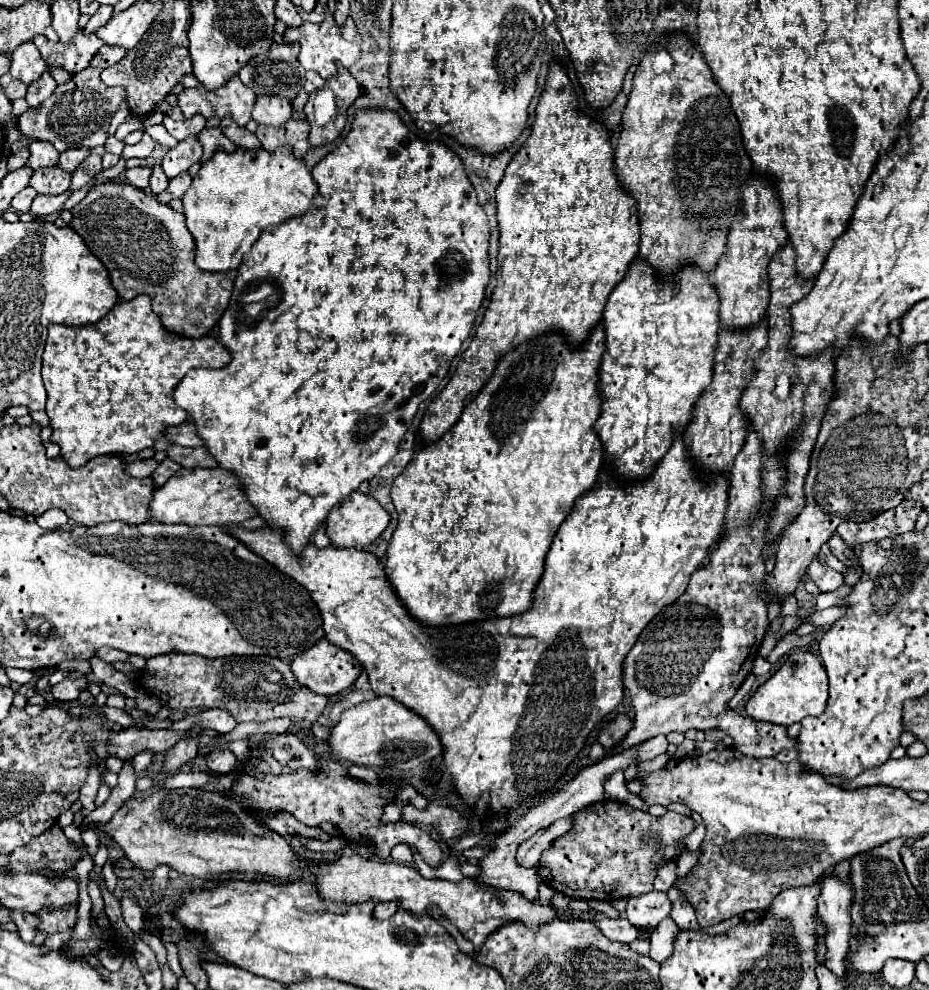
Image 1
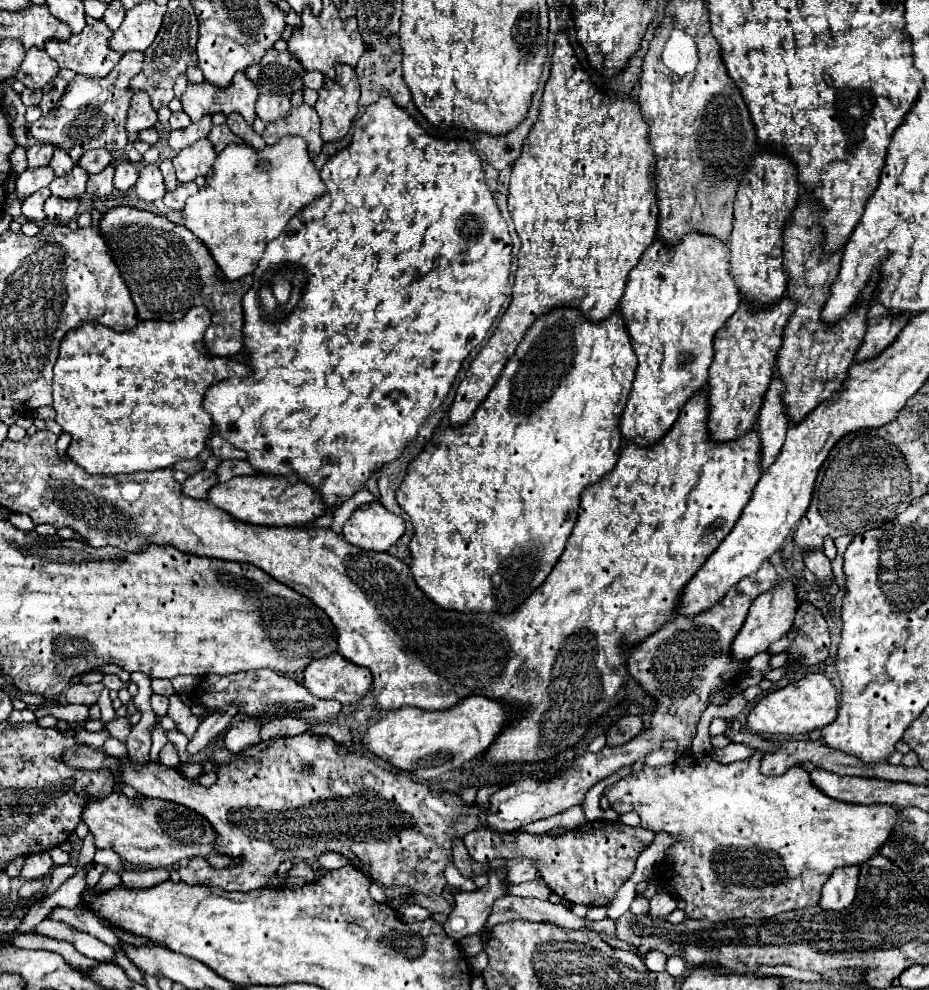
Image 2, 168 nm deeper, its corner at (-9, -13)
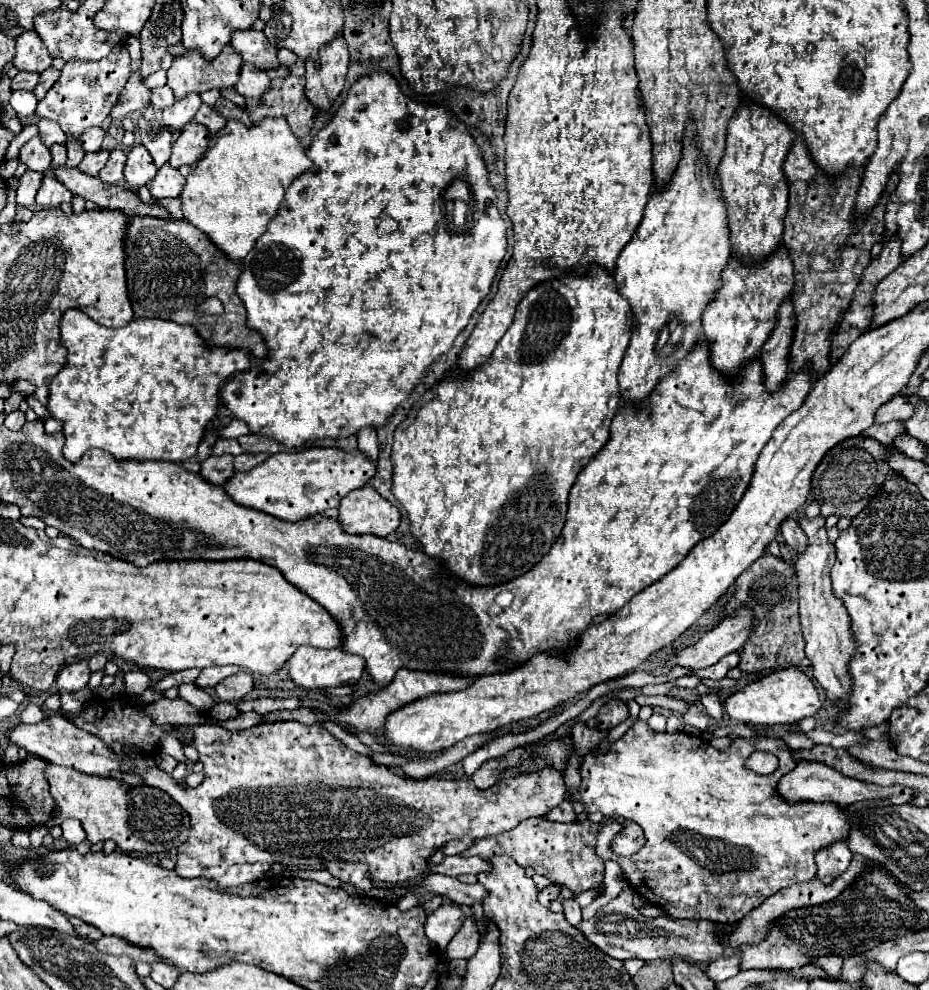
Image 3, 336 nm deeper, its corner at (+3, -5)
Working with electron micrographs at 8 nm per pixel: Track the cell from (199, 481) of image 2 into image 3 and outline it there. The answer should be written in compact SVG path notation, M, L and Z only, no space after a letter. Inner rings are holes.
M212 456L212 458L206 458L200 464L200 476L206 482L210 482L210 484L218 484L220 486L234 474L232 460L234 460L234 456Z

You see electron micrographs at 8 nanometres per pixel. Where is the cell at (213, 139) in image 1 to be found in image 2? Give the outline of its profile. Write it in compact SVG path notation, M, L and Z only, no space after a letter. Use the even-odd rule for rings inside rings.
M228 124L212 126L212 130L210 130L208 138L210 138L210 142L214 144L214 148L216 148L216 152L218 152L218 154L220 154L220 152L230 144L230 142L242 142L238 136L234 136L234 134L230 132Z

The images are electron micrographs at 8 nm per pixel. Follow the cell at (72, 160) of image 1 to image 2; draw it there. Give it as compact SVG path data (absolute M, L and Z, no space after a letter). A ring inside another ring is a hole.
M104 148L90 150L86 152L86 156L82 156L82 160L78 160L78 164L82 164L82 168L86 168L90 174L102 172L110 162L112 162L112 154Z

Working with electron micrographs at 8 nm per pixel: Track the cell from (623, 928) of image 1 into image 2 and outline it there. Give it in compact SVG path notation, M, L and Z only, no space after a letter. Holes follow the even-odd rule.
M502 896L494 900L492 914L490 914L490 926L496 926L498 922L510 922L510 920L530 920L530 922L552 922L562 928L578 930L580 926L588 926L594 932L606 932L610 936L616 936L614 932L614 920L604 918L600 922L586 922L578 918L570 908L564 904L552 904L538 898L522 898L522 896Z

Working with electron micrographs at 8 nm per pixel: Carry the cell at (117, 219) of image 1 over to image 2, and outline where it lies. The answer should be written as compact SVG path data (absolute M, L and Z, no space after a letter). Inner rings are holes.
M122 206L112 208L100 220L100 230L112 248L112 256L142 320L172 322L180 320L194 306L206 306L212 314L212 326L204 334L206 348L214 356L238 356L244 352L242 296L248 292L252 276L236 282L226 280L202 240L186 226L172 224L152 212Z

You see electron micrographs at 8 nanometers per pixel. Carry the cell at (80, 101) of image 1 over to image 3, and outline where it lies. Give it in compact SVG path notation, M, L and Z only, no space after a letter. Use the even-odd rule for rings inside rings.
M118 46L110 52L110 56L98 60L98 62L80 62L72 60L66 62L58 82L48 90L44 100L38 102L38 108L34 112L36 120L52 120L60 124L64 134L68 136L68 142L78 138L86 128L92 126L104 126L110 110L116 106L118 96L124 88L124 84L130 78L130 56L126 46Z

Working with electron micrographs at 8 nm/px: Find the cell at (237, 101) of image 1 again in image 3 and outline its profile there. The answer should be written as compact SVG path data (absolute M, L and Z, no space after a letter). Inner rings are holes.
M228 44L212 62L206 62L196 52L186 52L174 58L168 70L168 86L174 90L176 100L186 98L190 92L202 94L212 88L234 88L240 76L242 58Z

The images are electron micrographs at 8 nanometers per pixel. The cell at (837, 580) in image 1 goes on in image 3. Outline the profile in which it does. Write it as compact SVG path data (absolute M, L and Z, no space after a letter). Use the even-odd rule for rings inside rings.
M786 518L780 526L782 536L786 540L786 544L794 550L794 552L802 552L802 548L806 548L806 534L800 530L800 526L796 524L794 518Z

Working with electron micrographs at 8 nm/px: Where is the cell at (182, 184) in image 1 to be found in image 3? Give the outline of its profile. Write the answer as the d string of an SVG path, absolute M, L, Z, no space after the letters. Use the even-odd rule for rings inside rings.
M162 166L158 170L158 174L150 180L148 184L148 190L152 194L154 200L160 200L160 198L176 198L184 188L184 176L172 168L172 166Z

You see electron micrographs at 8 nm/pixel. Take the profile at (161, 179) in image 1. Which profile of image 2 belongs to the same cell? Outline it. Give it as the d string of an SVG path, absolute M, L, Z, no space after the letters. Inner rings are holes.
M164 160L160 162L160 170L162 170L162 176L164 176L164 182L166 182L166 190L174 190L178 180L176 180L176 172L172 168L172 162L170 160Z

